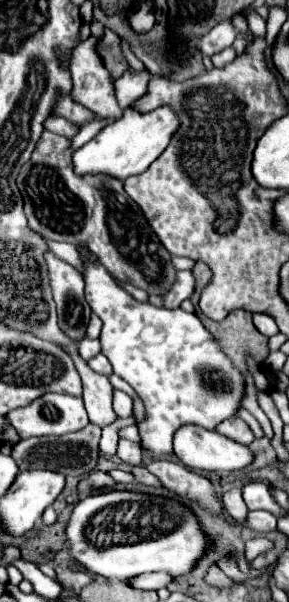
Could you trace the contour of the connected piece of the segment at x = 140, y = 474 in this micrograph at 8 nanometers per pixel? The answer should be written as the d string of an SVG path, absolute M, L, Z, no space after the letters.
M134 466L134 468L132 468L132 474L134 474L134 478L136 478L138 482L142 482L142 484L154 484L154 486L160 484L160 482L158 482L146 468L142 468L142 466Z

